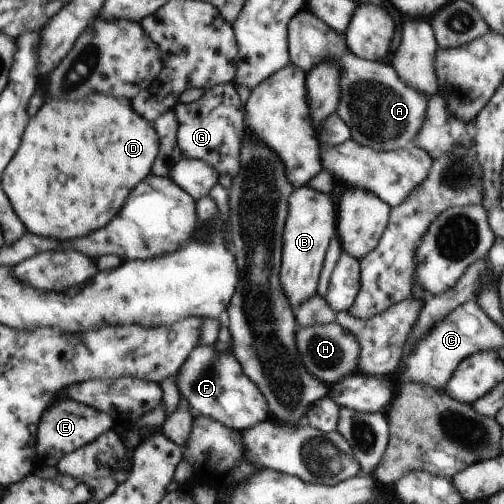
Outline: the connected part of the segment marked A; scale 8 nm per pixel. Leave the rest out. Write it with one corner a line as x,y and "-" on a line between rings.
308,8
299,10
288,25
288,48
290,64
296,65
308,74
316,65
325,61
335,61
341,69
339,87
340,102
338,116
348,124
352,140
377,151
395,151
409,148
425,119
428,99
416,89
410,88
398,78
394,68
384,61
373,61
357,57
347,45
344,36
331,29
323,20
320,20

